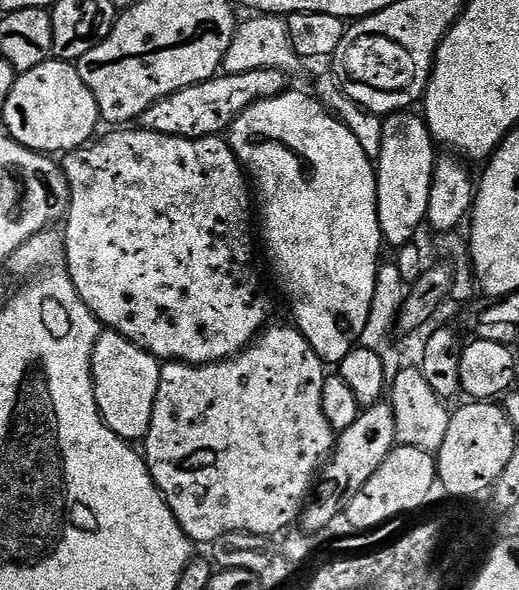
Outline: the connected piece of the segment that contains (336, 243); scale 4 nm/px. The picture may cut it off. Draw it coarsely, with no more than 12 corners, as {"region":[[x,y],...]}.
{"region":[[286,89],[227,142],[322,363],[358,346],[383,248],[355,133]]}

